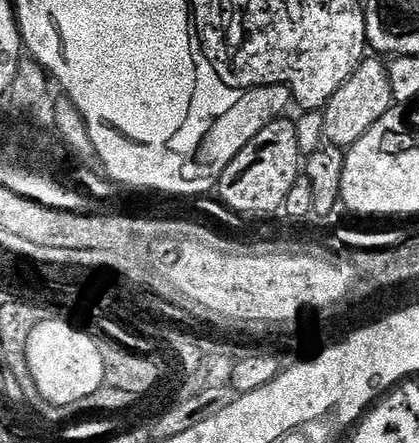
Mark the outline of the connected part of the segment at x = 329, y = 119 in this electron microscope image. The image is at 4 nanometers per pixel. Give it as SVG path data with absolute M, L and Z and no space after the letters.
M365 59L349 75L349 79L323 106L325 141L328 146L344 151L355 145L367 131L393 108L387 65L384 62Z

